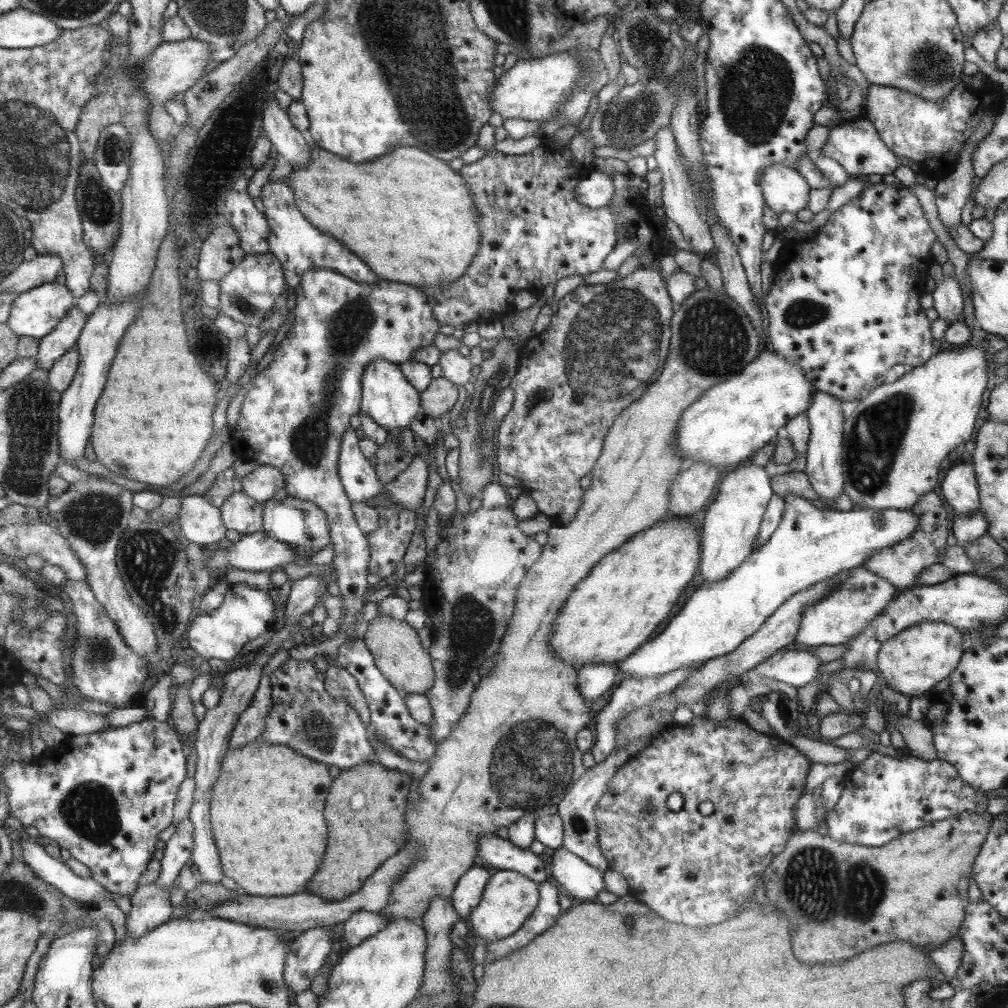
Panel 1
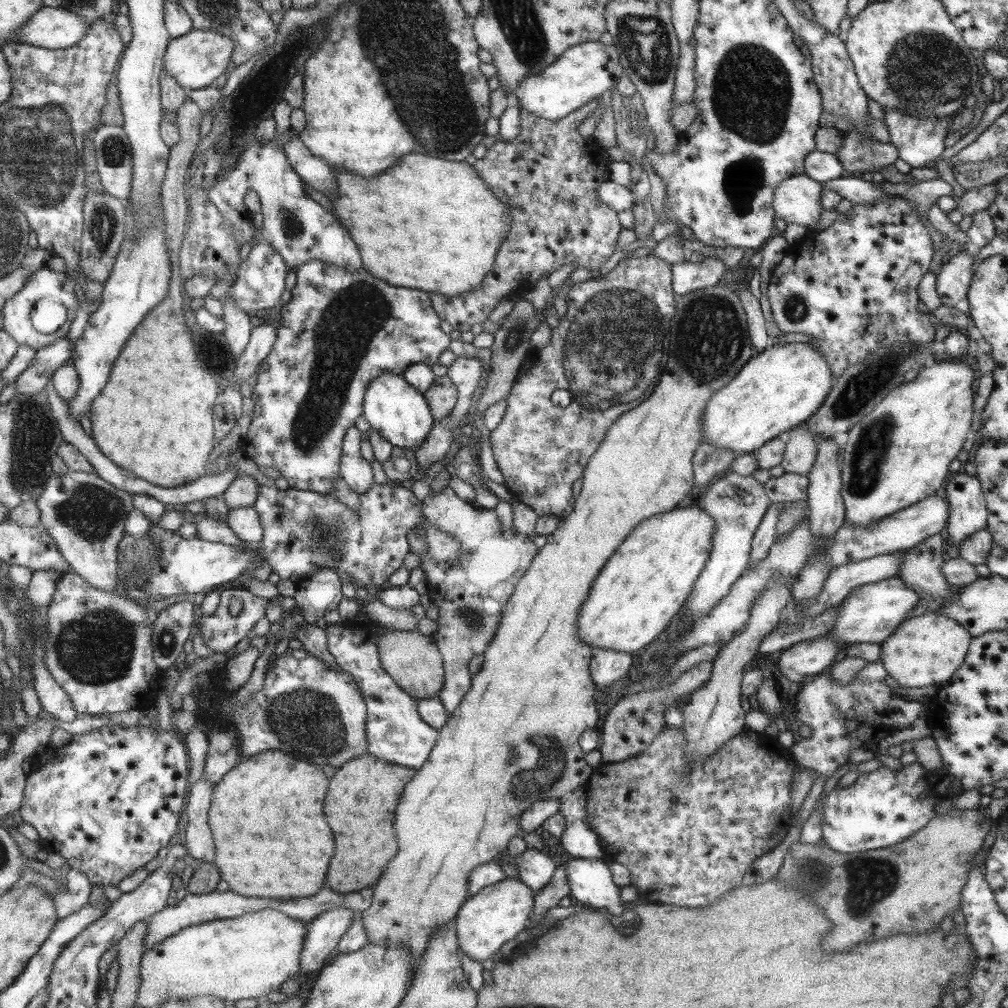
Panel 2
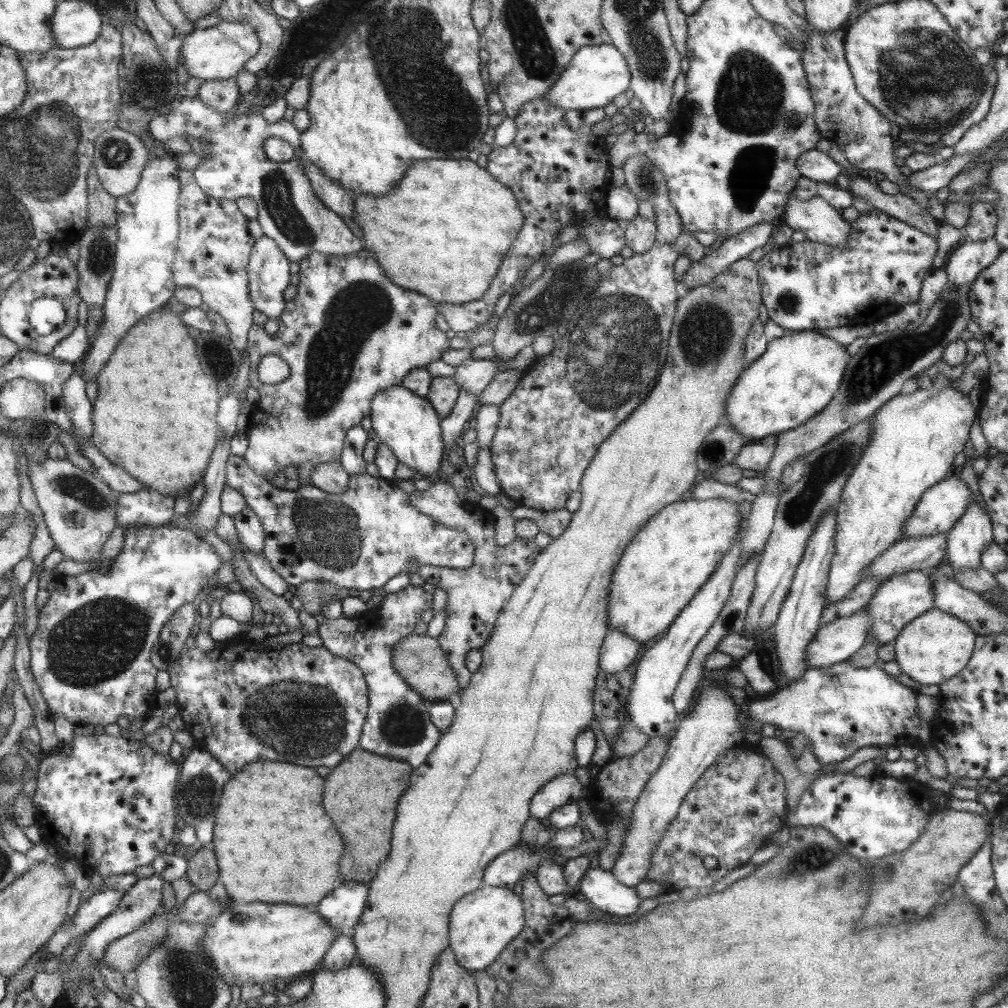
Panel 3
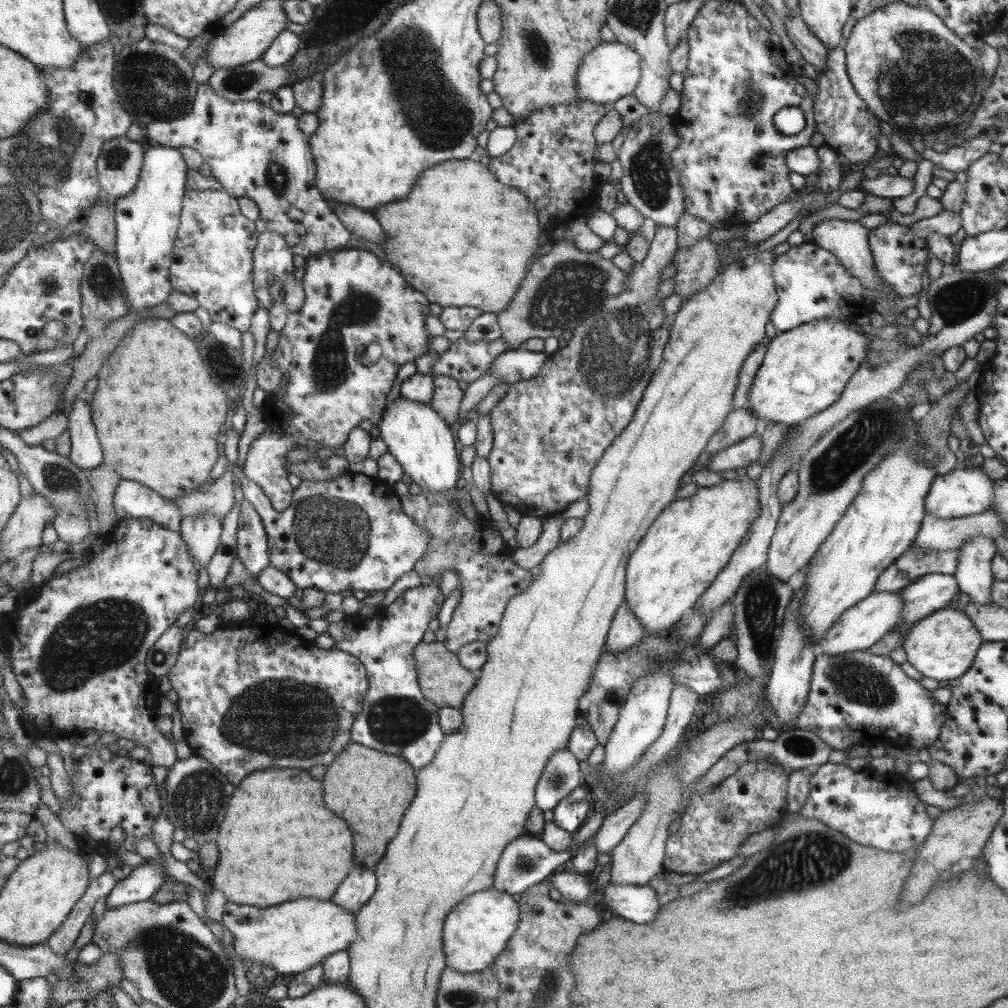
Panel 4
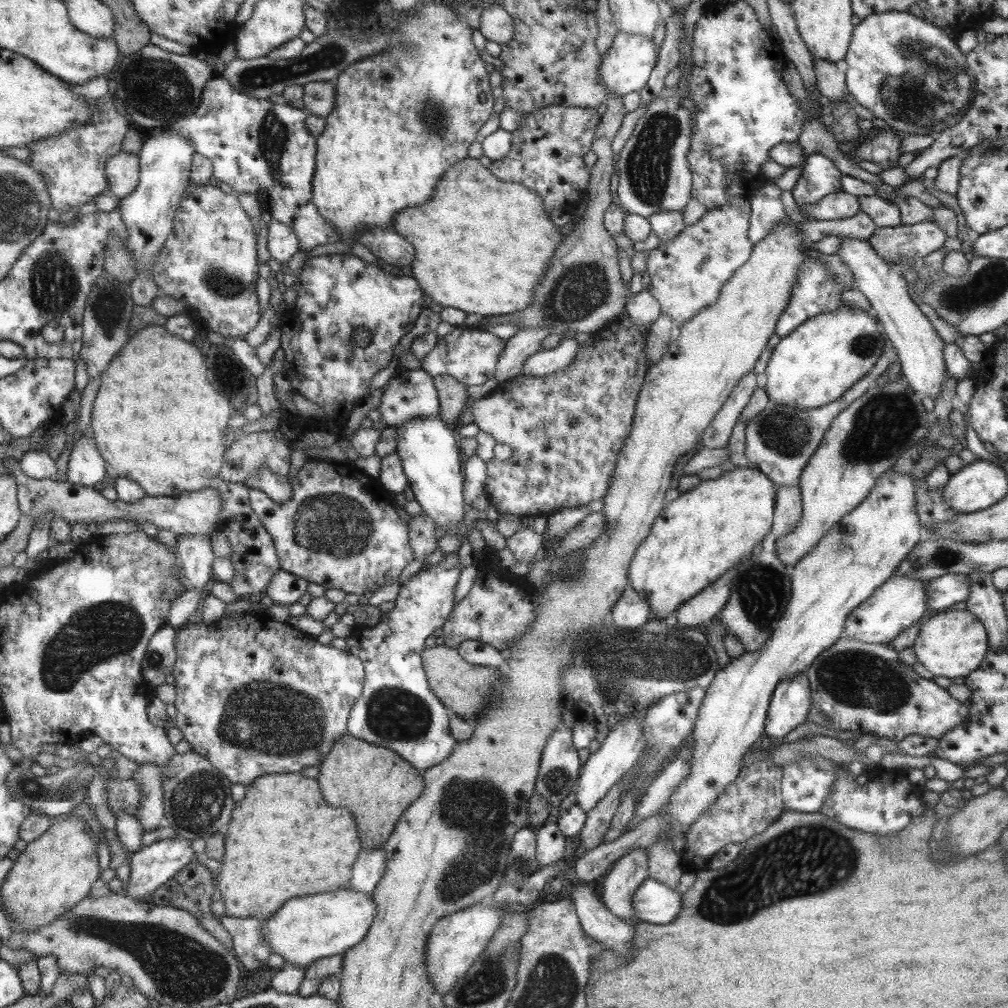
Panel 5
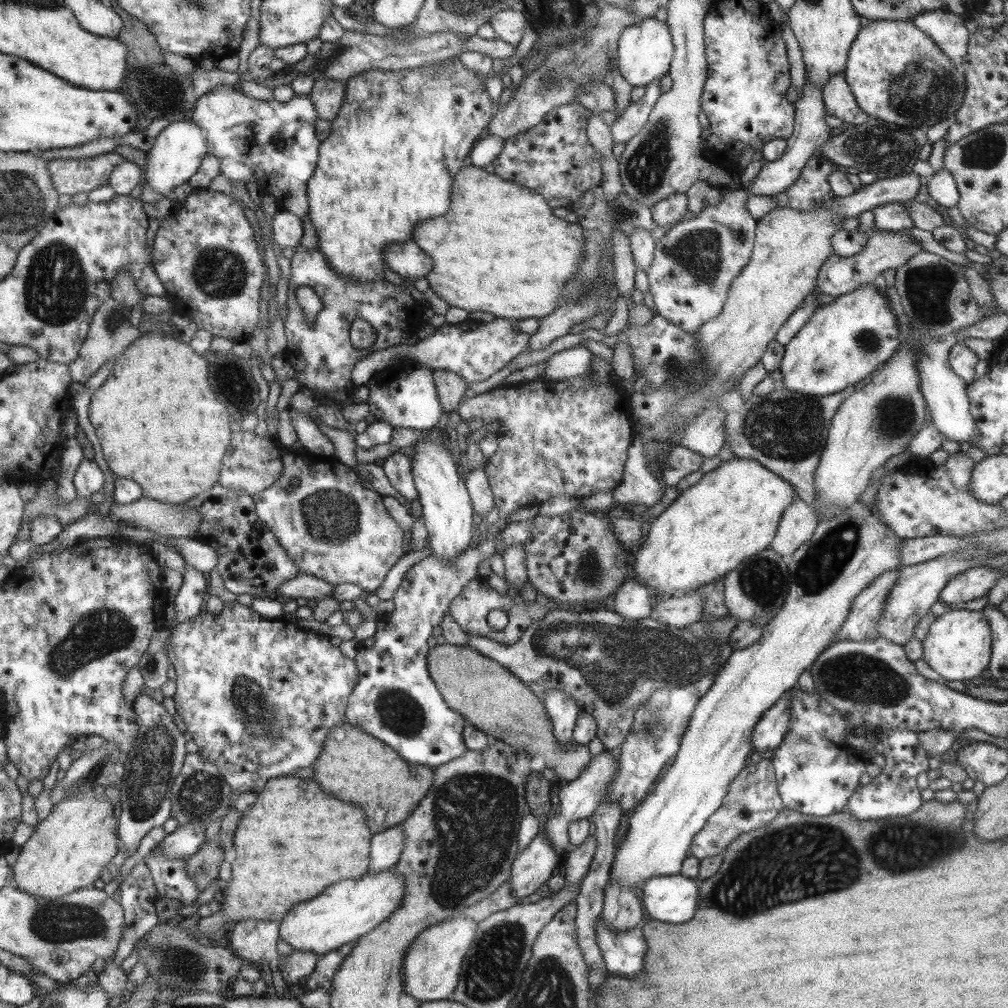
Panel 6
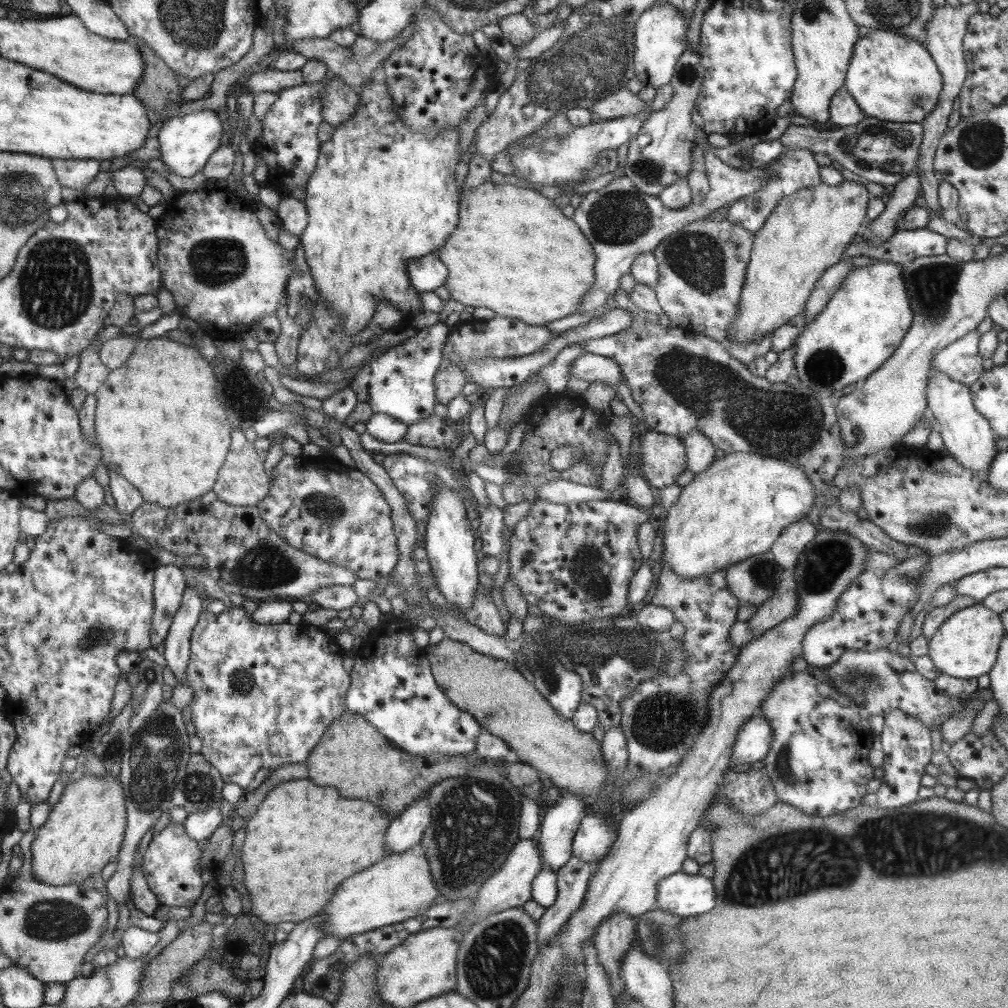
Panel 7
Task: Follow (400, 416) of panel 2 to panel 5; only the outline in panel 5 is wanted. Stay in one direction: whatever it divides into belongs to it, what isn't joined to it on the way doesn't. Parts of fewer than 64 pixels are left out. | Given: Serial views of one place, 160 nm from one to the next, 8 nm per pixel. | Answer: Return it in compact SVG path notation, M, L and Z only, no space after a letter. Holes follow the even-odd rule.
M439 416L415 417L394 426L396 455L400 457L408 486L423 514L441 527L445 534L453 535L463 519L461 462L453 432L441 422Z

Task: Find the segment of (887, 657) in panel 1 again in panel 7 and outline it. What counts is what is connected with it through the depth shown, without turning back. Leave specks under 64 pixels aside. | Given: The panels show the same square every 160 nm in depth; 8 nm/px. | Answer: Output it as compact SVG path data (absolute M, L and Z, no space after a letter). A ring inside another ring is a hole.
M975 603L956 610L940 624L935 634L929 638L927 656L941 674L965 680L976 679L981 674L988 674L995 664L1004 634L1004 627L997 614L981 603Z

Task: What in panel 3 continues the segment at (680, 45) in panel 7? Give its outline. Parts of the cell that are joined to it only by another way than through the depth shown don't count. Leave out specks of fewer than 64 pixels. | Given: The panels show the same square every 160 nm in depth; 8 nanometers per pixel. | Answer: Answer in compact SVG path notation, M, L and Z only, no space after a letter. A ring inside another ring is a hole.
M609 44L581 47L570 60L568 67L543 98L549 105L563 110L585 110L603 108L613 101L615 96L628 91L631 74L623 54Z

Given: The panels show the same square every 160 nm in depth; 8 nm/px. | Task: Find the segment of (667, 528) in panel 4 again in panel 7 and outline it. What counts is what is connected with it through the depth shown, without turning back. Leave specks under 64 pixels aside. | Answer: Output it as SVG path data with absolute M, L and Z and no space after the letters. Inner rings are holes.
M733 452L715 459L705 470L694 475L663 522L661 562L683 580L711 575L750 556L769 551L784 528L807 516L813 507L814 490L807 476L793 461L769 458L753 452Z

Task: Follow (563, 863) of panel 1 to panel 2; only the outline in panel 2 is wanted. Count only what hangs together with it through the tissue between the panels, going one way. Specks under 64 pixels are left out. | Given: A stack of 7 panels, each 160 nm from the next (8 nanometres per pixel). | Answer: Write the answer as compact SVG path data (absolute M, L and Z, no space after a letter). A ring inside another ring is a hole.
M568 859L564 863L567 886L569 887L569 898L580 906L600 909L609 917L617 916L624 912L628 905L619 899L620 888L612 880L612 873L604 859Z

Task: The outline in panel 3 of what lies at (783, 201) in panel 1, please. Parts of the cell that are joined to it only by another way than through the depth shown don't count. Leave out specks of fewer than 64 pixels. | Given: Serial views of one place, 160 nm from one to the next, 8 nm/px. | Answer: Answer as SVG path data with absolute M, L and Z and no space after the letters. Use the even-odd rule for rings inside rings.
M792 192L785 199L781 223L801 230L807 240L830 245L844 243L851 228L851 224L823 197L801 200Z

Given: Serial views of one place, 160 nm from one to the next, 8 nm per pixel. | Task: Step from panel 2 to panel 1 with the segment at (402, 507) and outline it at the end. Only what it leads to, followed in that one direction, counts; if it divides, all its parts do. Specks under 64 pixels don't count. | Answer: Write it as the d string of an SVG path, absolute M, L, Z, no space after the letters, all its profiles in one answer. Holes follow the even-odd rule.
M285 497L281 501L266 500L263 503L262 531L277 542L289 544L299 554L312 554L322 550L324 546L331 543L329 537L328 522L325 521L325 513L309 500L297 500ZM389 505L387 508L377 506L377 530L365 536L368 540L369 562L367 574L374 574L380 579L388 580L393 575L397 563L403 558L413 532L417 532L417 512Z

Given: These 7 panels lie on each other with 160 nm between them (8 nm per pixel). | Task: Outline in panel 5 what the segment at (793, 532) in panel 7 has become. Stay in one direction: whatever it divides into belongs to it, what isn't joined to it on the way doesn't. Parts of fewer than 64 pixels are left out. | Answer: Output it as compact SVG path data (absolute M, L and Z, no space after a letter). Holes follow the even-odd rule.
M797 485L775 486L775 489L776 507L772 514L771 538L779 538L791 532L801 518L802 509L800 488Z

